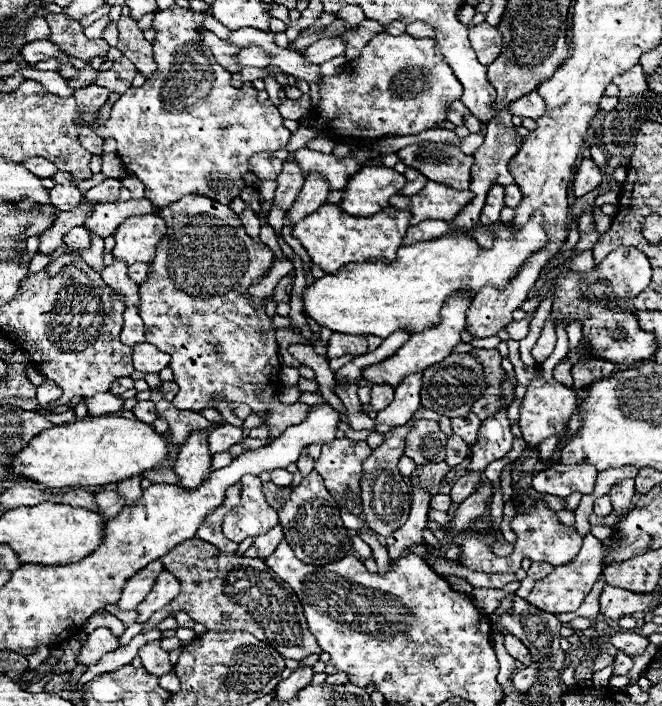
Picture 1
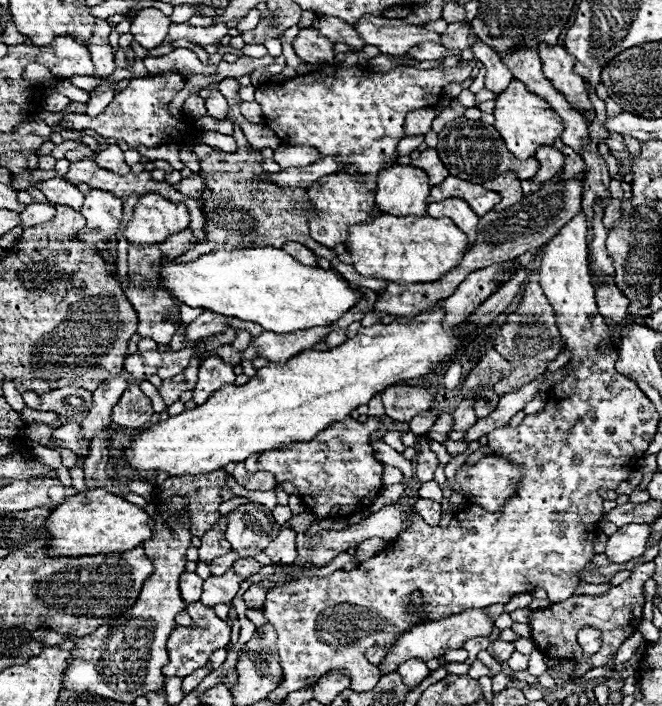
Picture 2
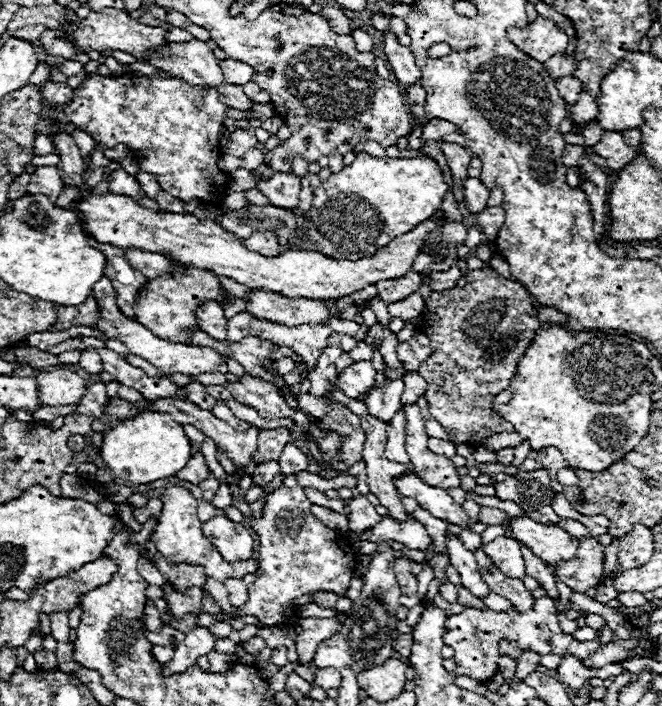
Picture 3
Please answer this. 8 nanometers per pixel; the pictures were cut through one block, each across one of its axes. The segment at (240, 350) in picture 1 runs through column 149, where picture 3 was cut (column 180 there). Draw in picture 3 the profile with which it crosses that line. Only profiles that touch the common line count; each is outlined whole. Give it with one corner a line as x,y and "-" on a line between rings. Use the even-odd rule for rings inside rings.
186,268
184,272
178,272
176,276
162,276
148,280
146,288
142,290
138,302
136,302
136,320
144,324
152,334
160,336
162,340
180,342
184,344
188,340
188,330
198,328
194,320
194,308
204,300
218,300
220,302
220,280
210,270
198,270
198,268

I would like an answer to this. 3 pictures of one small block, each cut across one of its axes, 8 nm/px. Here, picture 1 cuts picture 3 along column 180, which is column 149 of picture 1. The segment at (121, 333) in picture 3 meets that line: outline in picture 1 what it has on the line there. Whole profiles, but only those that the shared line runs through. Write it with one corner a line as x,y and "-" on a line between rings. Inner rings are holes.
148,342
136,344
134,352
132,352
132,364
136,370
140,370
144,374
154,374
170,364
170,354
158,350
156,346
152,346

